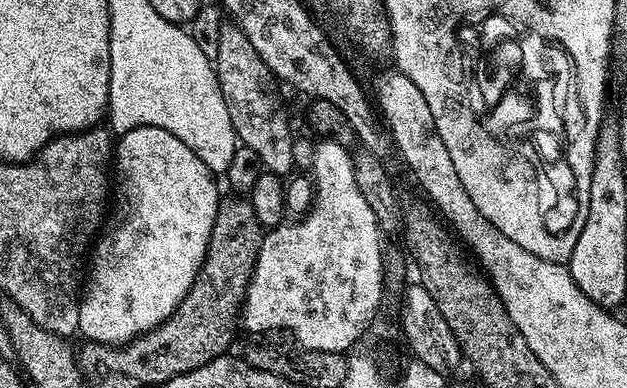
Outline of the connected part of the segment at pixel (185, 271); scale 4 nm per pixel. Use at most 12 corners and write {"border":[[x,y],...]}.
{"border":[[174,133],[114,143],[79,334],[127,345],[180,307],[222,194]]}

